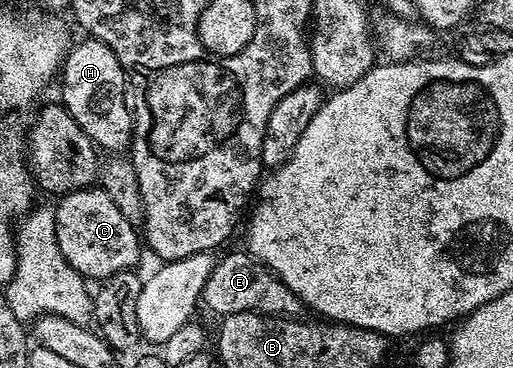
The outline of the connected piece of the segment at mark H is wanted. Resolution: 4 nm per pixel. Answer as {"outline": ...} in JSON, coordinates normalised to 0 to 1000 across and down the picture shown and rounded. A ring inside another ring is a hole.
{"outline":[[[185,106],[162,109],[150,122],[146,114],[131,136],[121,179],[125,245],[119,247],[115,272],[181,394],[197,408],[248,408],[257,391],[261,321],[242,277],[242,185],[234,179],[226,144],[207,128],[207,117]]]}

